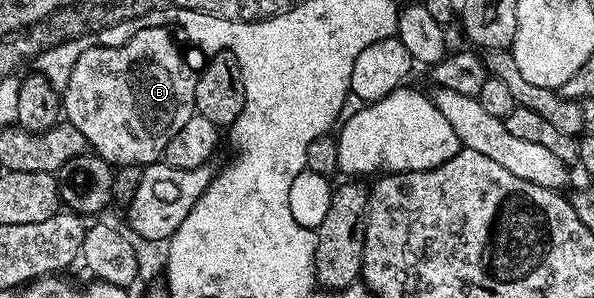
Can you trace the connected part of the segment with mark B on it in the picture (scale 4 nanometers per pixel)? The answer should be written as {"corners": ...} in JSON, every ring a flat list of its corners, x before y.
{"corners":[[166,27,143,28,116,48,90,48,77,58,69,82,61,90,61,112,66,123,85,134,90,151,112,166,146,166,160,159,169,138,189,122,195,110,196,69,187,65]]}

